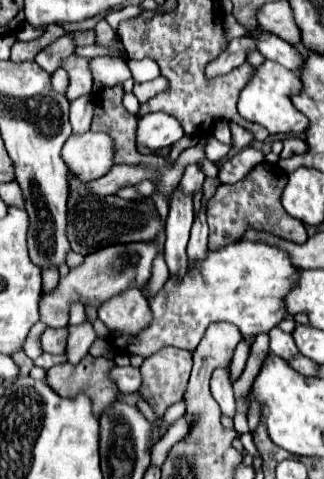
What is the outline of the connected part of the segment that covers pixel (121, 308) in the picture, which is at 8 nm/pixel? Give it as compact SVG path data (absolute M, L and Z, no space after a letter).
M128 288L124 294L110 298L98 308L98 318L110 328L118 330L120 334L136 336L152 322L152 312L148 300L144 298L140 288Z

